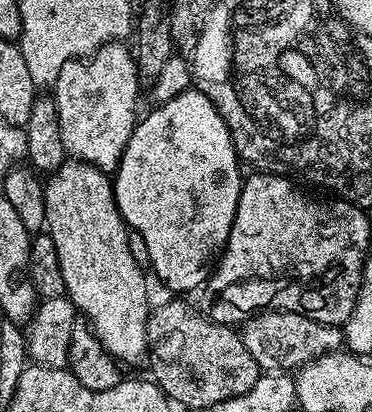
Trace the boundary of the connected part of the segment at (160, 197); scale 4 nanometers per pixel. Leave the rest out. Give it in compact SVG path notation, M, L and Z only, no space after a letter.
M195 88L183 90L181 94L171 98L169 102L161 102L155 108L157 110L150 111L145 118L143 115L137 121L134 132L122 152L122 160L117 164L114 171L112 191L116 194L116 203L125 223L133 231L141 233L142 239L146 240L151 273L152 271L156 273L157 280L166 289L177 290L180 293L177 295L184 296L187 290L197 289L196 291L199 291L207 283L210 277L209 267L213 265L214 259L223 251L225 244L228 242L230 228L234 224L234 212L238 208L238 196L240 195L240 187L242 185L242 173L240 174L242 163L239 154L236 152L236 144L230 136L230 127L226 124L226 120L222 120L222 116L214 108L212 101L200 90Z

